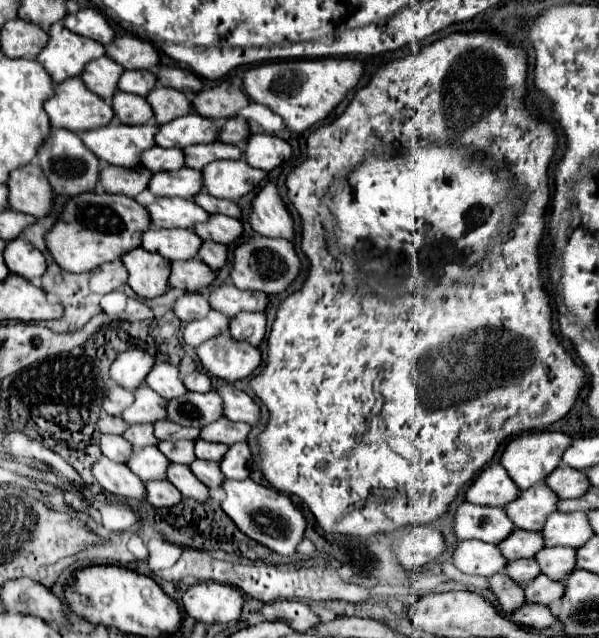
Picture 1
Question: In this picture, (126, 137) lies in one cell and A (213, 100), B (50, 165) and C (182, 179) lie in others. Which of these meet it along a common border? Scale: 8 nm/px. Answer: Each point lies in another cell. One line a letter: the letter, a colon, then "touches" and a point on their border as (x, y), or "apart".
A: apart
B: touches (90, 149)
C: apart

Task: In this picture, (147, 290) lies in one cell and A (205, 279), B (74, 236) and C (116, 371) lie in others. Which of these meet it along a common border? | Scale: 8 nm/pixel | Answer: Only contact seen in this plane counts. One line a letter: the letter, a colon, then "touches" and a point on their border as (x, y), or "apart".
A: touches (169, 274)
B: touches (129, 251)
C: apart

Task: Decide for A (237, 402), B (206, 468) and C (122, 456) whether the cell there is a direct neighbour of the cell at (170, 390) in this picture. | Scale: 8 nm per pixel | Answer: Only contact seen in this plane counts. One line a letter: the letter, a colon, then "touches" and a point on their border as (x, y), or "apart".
A: apart
B: apart
C: apart

